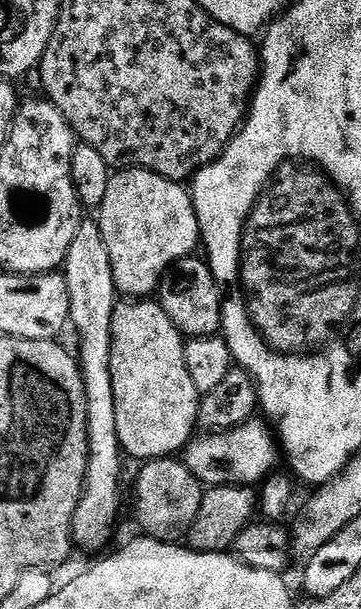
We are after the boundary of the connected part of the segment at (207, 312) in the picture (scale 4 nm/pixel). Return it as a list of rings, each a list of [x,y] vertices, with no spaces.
[[[190,254],[170,264],[161,275],[161,281],[157,283],[155,289],[155,296],[162,310],[185,338],[212,336],[221,325],[222,293],[208,263],[204,259],[196,260],[197,258],[196,255]]]

